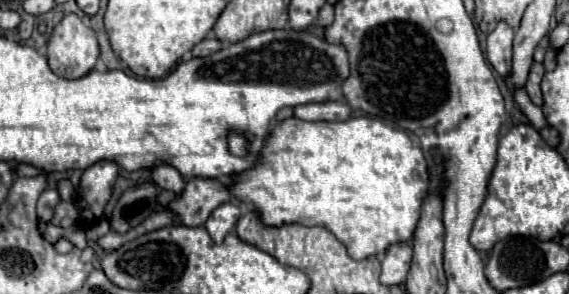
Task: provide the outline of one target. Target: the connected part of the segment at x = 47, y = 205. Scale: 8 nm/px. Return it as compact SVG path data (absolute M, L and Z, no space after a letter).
M47 188L47 190L39 196L39 202L37 202L37 216L39 216L39 220L49 222L51 216L53 216L53 208L55 208L57 202L59 202L57 190L55 190L55 188Z

